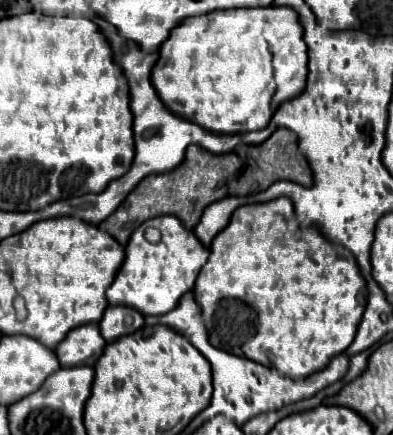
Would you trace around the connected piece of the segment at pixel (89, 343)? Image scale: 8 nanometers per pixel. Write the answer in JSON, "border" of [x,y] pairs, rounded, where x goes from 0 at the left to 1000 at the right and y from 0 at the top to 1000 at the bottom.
{"border":[[[224,743],[183,756],[168,779],[142,798],[142,816],[158,844],[193,839],[239,839],[265,811],[265,775],[254,775],[254,747]]]}

